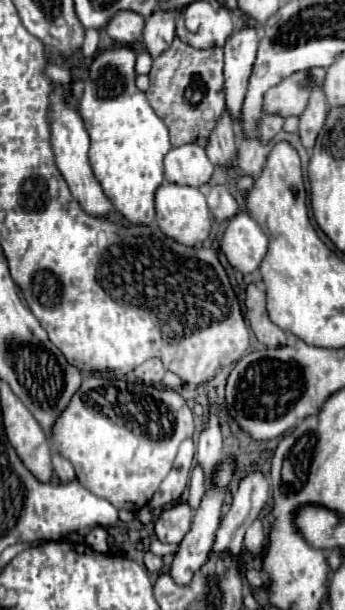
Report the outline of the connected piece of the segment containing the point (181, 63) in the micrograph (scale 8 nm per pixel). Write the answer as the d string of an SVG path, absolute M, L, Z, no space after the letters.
M175 38L167 52L153 58L149 80L147 100L155 114L167 124L171 144L199 144L205 148L213 128L225 112L223 48L197 50Z

